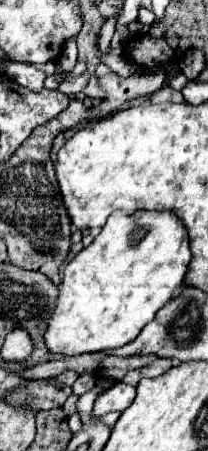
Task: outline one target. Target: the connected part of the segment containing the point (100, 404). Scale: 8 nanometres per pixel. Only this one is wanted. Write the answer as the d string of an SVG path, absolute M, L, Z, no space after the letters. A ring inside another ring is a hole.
M116 383L114 387L110 387L106 393L102 393L96 403L94 403L94 413L96 417L110 413L110 411L118 411L122 413L128 405L132 405L136 397L136 387L126 385L126 383Z

